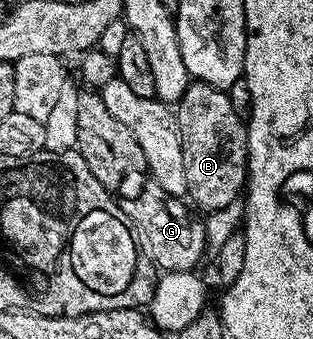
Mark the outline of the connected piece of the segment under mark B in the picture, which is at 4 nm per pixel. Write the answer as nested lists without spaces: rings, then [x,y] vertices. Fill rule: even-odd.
[[[195,80],[189,81],[174,113],[186,164],[187,197],[193,198],[204,210],[226,209],[239,194],[241,197],[248,181],[248,127],[245,119],[238,112],[234,112],[234,104],[225,91]]]

